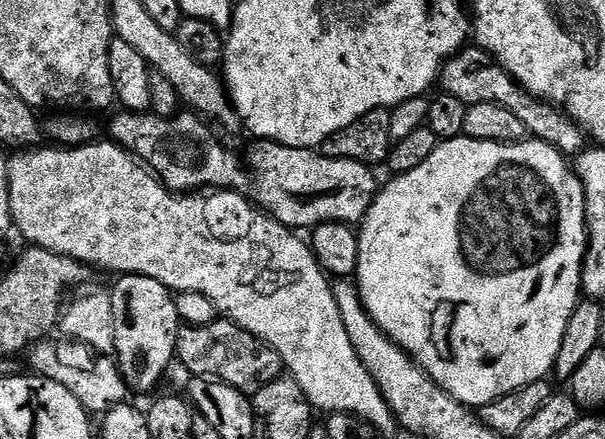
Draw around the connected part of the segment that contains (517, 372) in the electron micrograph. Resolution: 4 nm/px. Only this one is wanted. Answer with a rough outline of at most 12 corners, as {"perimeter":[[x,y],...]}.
{"perimeter":[[440,141],[375,195],[367,315],[478,408],[555,369],[583,185]]}

